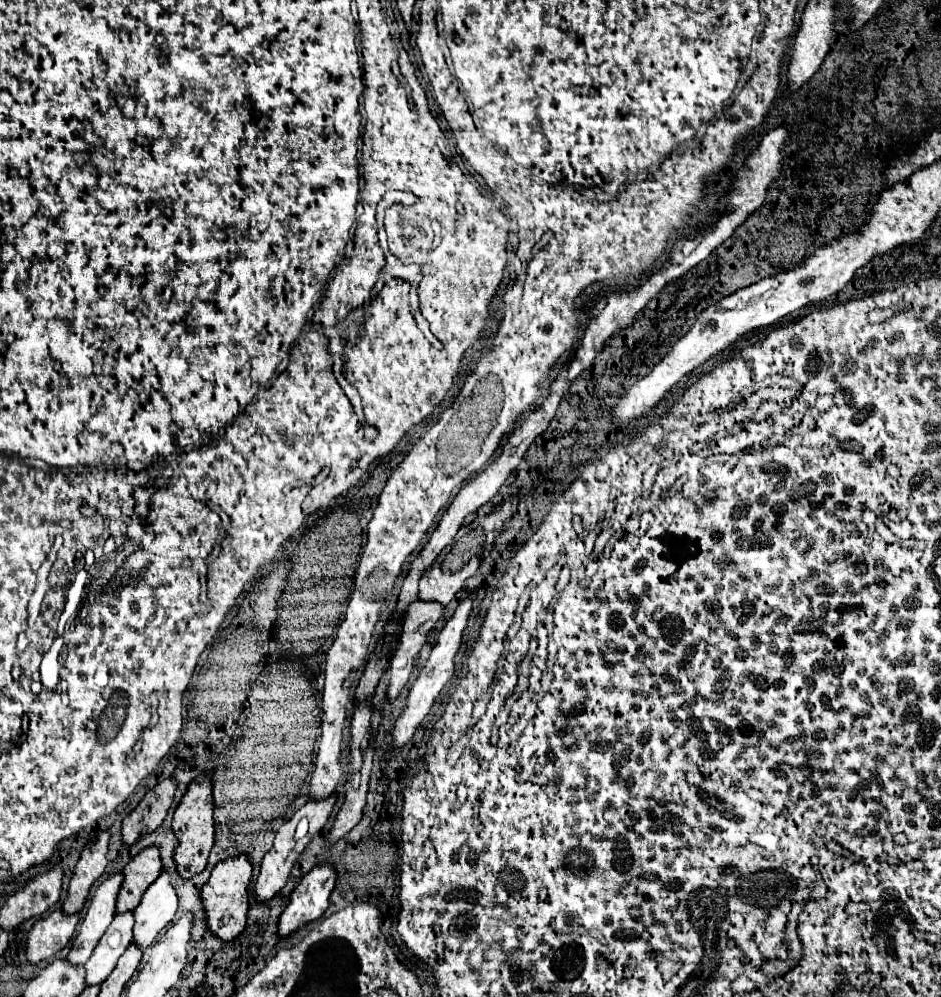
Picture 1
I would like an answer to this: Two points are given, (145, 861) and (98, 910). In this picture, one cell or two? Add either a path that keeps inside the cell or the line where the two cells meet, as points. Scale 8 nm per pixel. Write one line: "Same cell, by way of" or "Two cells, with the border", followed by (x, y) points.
Two cells, with the border (116, 914), (118, 892), (121, 890), (122, 880), (125, 880), (125, 876), (122, 872)

